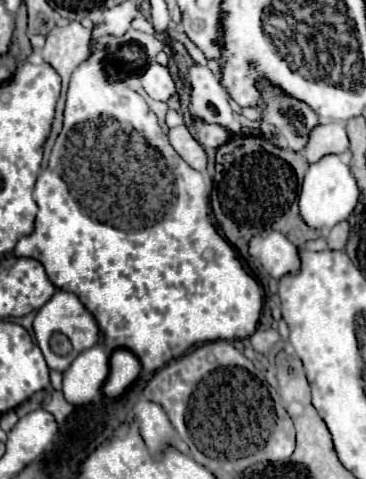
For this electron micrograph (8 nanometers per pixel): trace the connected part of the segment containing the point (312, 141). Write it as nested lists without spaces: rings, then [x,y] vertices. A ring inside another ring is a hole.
[[[330,122],[330,124],[316,124],[310,134],[308,134],[308,144],[304,146],[308,162],[320,160],[324,154],[338,154],[344,156],[348,154],[348,134],[346,126],[340,122]]]

